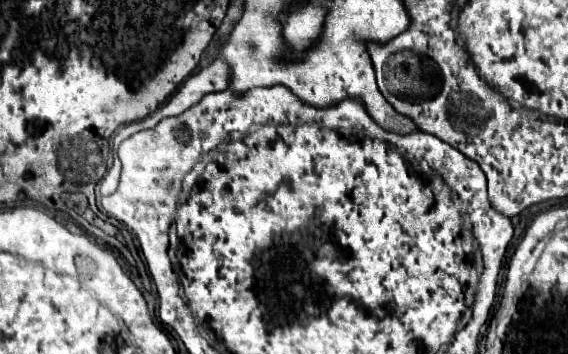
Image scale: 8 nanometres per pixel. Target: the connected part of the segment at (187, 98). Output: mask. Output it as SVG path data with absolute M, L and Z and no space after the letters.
M222 57L214 59L208 67L204 67L200 73L194 73L192 77L188 77L174 95L170 95L170 99L158 107L152 115L148 115L146 119L142 121L136 121L136 123L130 123L130 125L124 125L114 141L112 141L112 149L114 149L114 159L116 159L116 149L120 145L122 139L138 133L138 131L144 131L144 129L152 129L160 119L164 117L172 117L172 115L180 115L182 111L190 109L192 105L196 105L202 95L206 93L214 93L214 91L224 91L230 87L230 81L232 81L232 71L230 67L226 65L226 61Z

